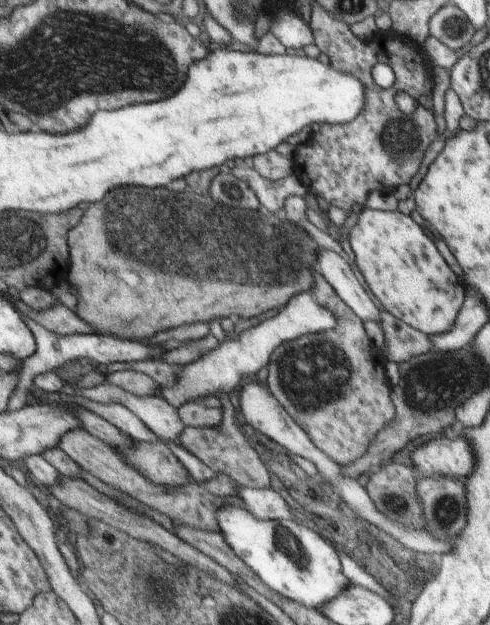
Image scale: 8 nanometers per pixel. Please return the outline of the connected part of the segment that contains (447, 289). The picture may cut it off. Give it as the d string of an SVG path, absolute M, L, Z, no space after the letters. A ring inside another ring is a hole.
M365 207L349 230L348 239L356 271L376 302L392 316L428 336L448 332L458 322L465 302L464 284L410 216Z

